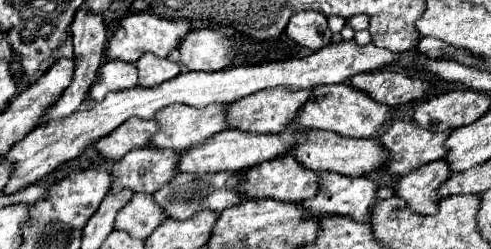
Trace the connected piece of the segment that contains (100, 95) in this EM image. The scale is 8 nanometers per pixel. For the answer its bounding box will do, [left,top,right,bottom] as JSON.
[90,61,138,101]

